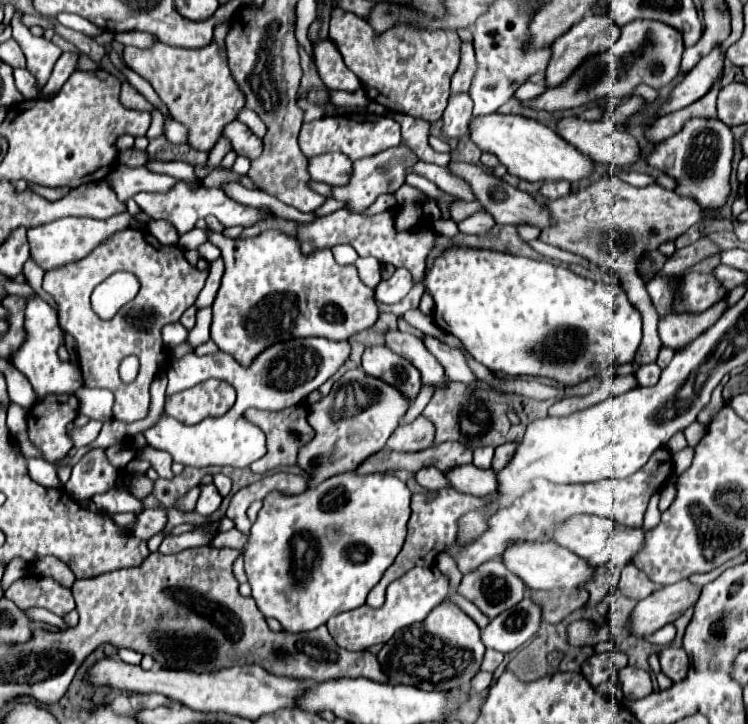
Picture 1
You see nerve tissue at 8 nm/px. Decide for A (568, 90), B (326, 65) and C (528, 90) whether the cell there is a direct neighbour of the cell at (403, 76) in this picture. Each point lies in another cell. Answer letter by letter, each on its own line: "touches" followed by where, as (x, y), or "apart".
A: apart
B: touches (344, 61)
C: apart

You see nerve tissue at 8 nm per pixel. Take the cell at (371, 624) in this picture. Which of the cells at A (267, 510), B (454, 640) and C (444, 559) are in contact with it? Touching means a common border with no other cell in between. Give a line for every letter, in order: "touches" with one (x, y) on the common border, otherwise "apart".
A: touches (345, 611)
B: touches (415, 622)
C: touches (447, 575)

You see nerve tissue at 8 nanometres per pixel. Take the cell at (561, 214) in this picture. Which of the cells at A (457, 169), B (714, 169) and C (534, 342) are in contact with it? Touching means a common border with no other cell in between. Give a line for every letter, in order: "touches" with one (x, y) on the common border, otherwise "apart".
A: touches (549, 217)
B: touches (689, 199)
C: touches (639, 315)

